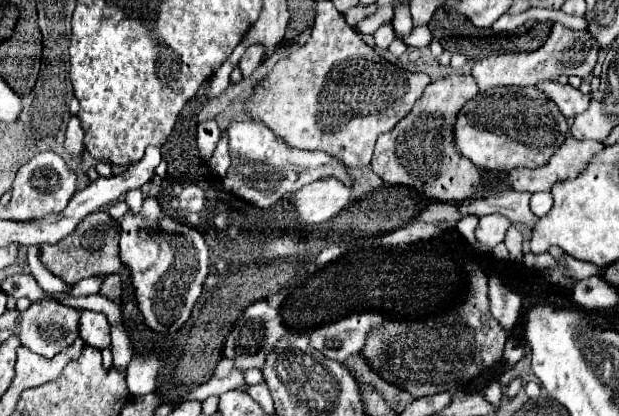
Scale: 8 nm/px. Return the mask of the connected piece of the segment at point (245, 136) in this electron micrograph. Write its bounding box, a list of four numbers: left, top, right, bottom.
[223,122,353,208]

